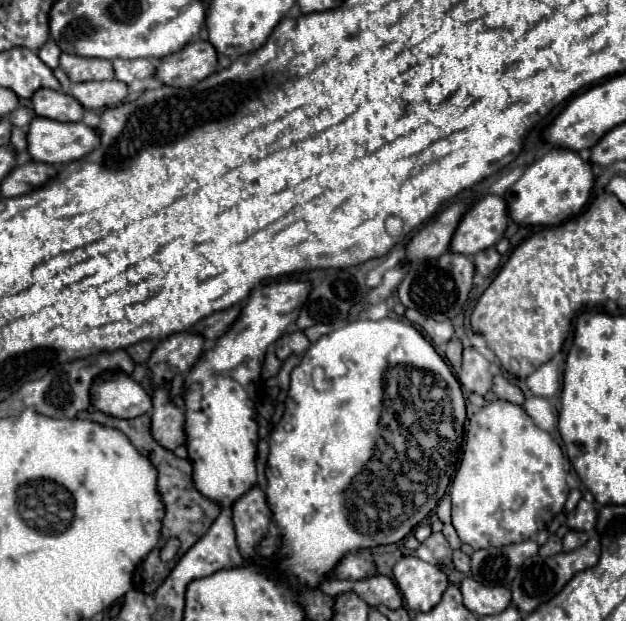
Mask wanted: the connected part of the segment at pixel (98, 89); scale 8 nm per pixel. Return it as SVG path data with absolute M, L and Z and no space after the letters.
M112 79L112 81L86 81L72 85L72 97L80 101L84 109L102 109L102 107L116 107L128 95L126 83Z

